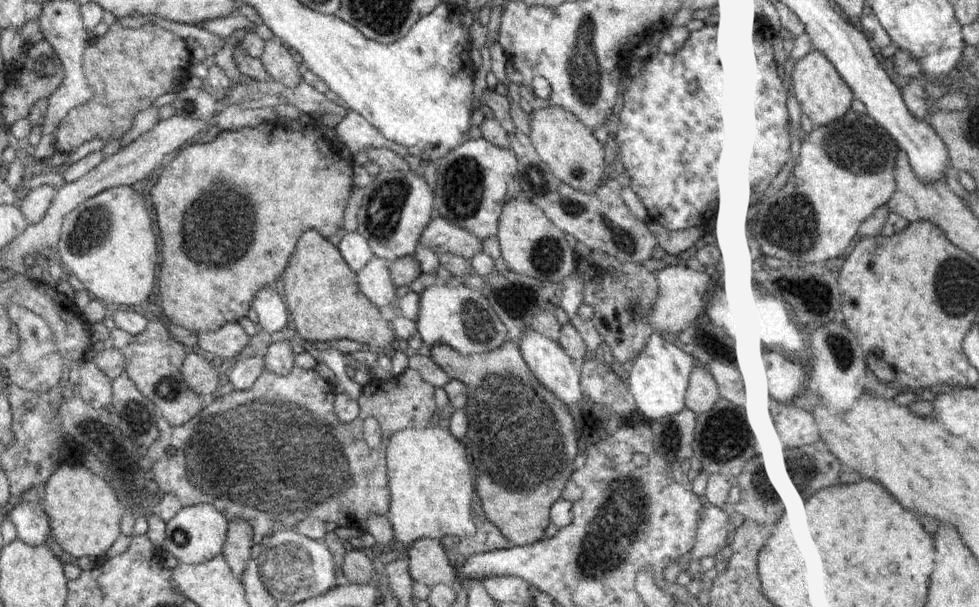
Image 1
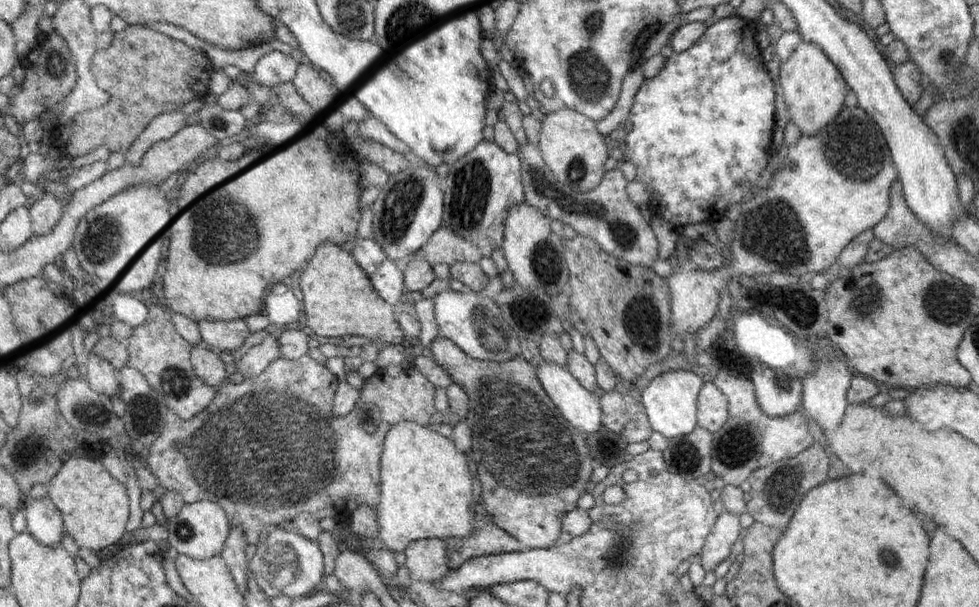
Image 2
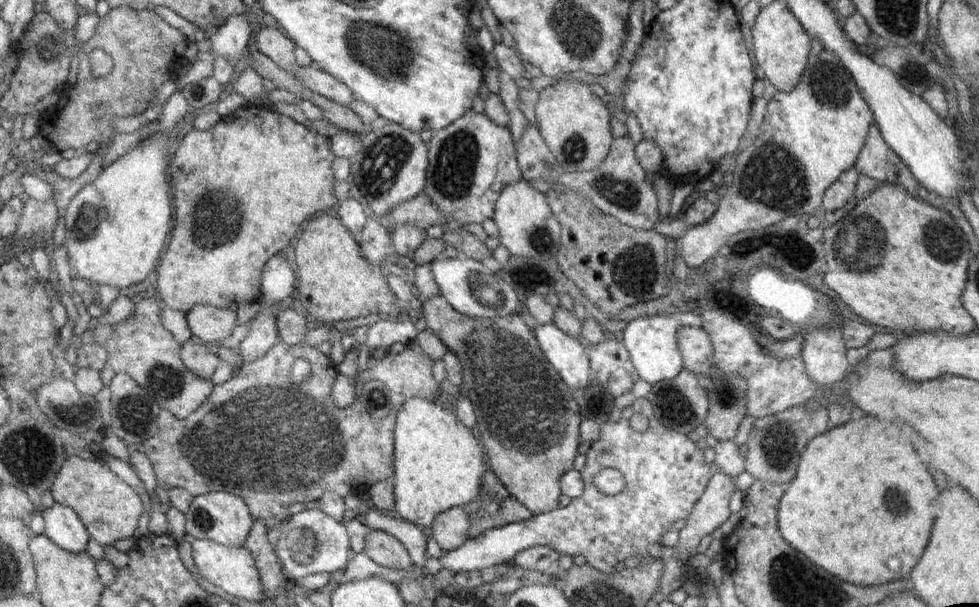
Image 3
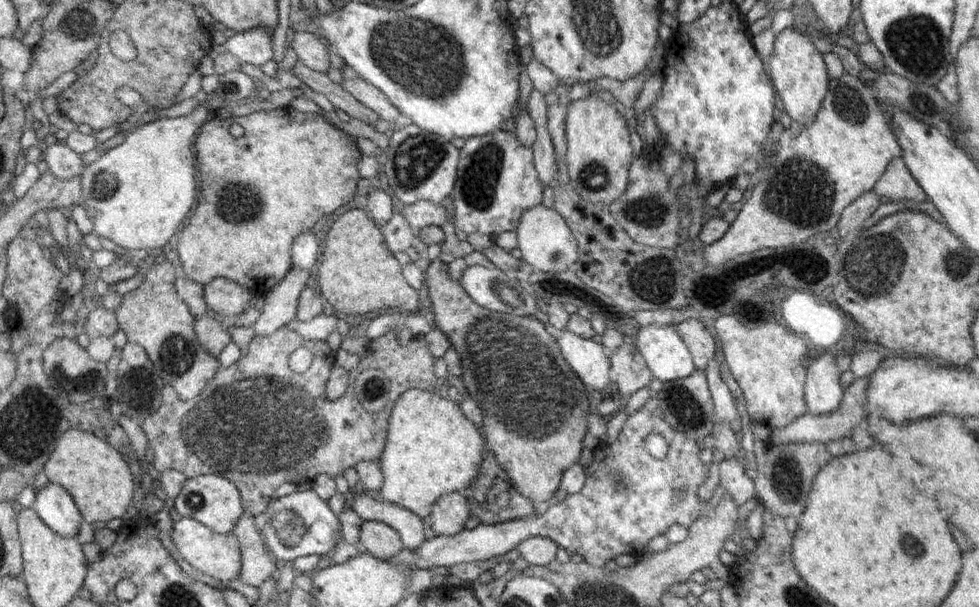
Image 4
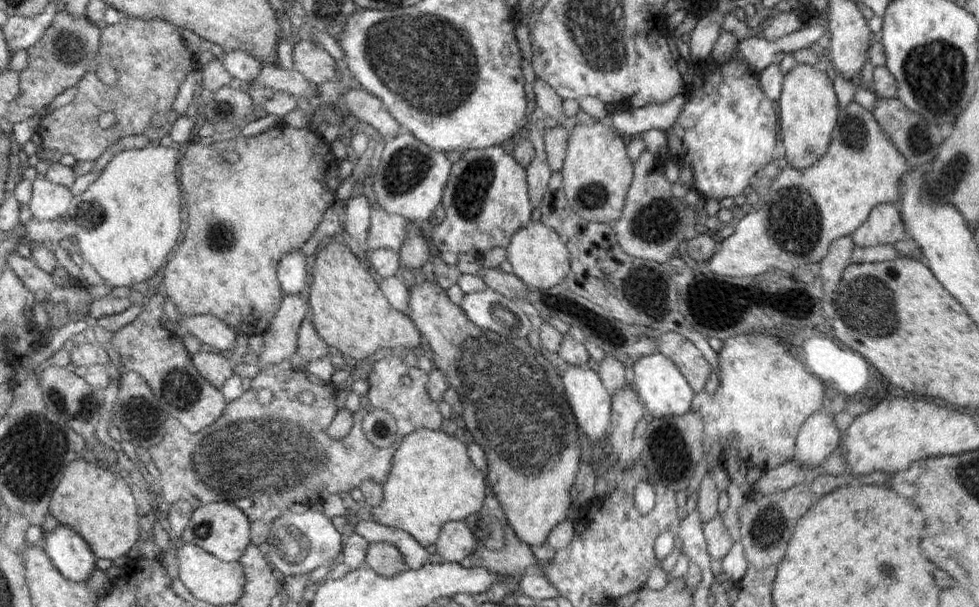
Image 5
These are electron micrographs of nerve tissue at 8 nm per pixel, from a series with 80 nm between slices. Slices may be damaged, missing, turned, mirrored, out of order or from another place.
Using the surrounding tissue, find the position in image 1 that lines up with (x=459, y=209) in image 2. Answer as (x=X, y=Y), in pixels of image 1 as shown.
(x=448, y=204)

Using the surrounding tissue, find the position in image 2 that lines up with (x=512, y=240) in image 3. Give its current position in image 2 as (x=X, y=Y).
(x=518, y=275)

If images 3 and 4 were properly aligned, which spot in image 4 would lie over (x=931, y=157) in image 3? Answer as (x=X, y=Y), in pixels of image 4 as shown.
(x=953, y=183)

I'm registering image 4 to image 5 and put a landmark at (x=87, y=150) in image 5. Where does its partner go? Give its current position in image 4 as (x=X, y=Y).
(x=102, y=119)

